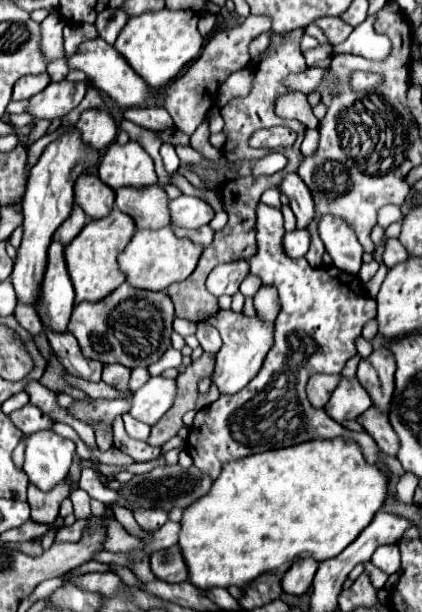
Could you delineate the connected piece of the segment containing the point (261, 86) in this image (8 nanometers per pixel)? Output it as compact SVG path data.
M295 29L295 31L287 33L287 35L289 35L289 39L287 39L285 43L281 43L281 35L275 35L275 33L273 33L269 53L267 53L267 57L265 57L265 59L259 63L259 67L257 67L257 73L255 73L255 79L253 79L253 85L251 85L249 95L245 95L245 97L235 97L235 99L231 99L227 105L221 107L221 115L223 115L223 119L225 119L223 131L227 133L227 143L225 143L225 147L223 147L223 155L225 155L227 159L231 159L231 161L243 161L243 159L253 159L253 157L265 157L265 155L267 155L265 149L253 149L253 147L249 147L249 137L251 137L251 133L255 133L255 131L267 127L267 123L283 123L285 127L293 129L293 131L299 135L299 137L297 137L299 141L295 141L293 147L283 149L283 153L285 153L287 159L289 159L289 165L285 167L285 171L297 171L297 167L299 167L299 163L301 163L301 159L303 159L303 155L301 155L301 151L299 151L299 145L301 145L303 135L305 135L305 125L299 123L297 119L283 119L283 117L279 117L279 115L275 113L275 101L277 101L281 95L289 93L289 89L287 89L287 85L285 85L285 79L287 79L289 75L293 75L293 73L303 73L303 71L307 69L305 57L303 57L303 53L299 51L299 39L301 39L301 35L303 35L303 29Z

